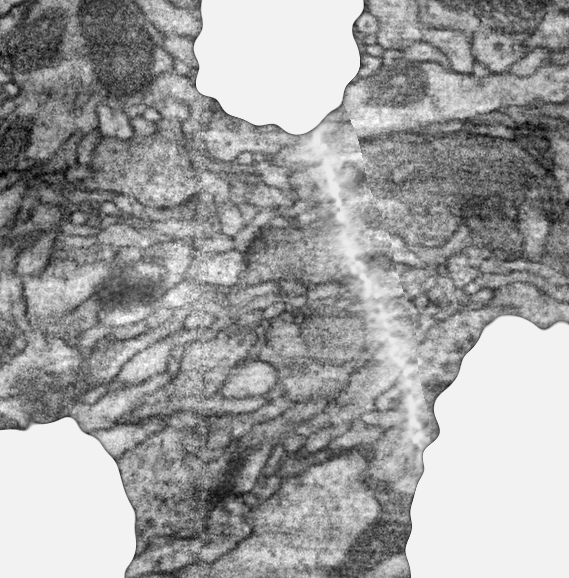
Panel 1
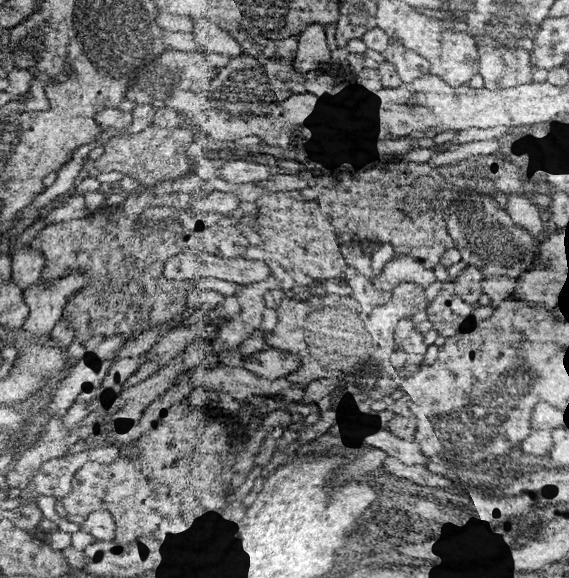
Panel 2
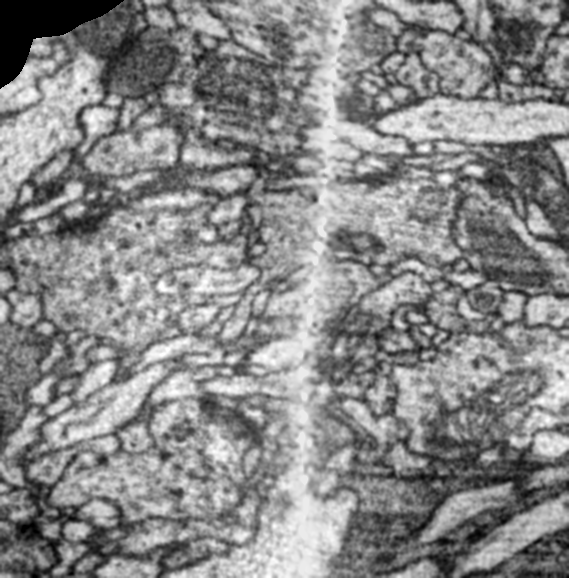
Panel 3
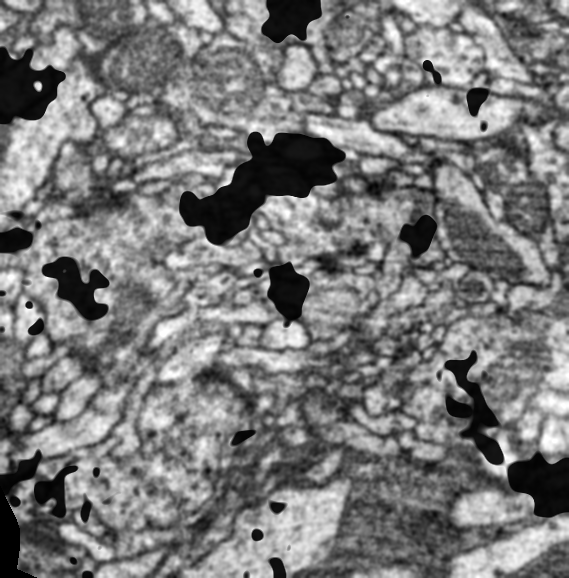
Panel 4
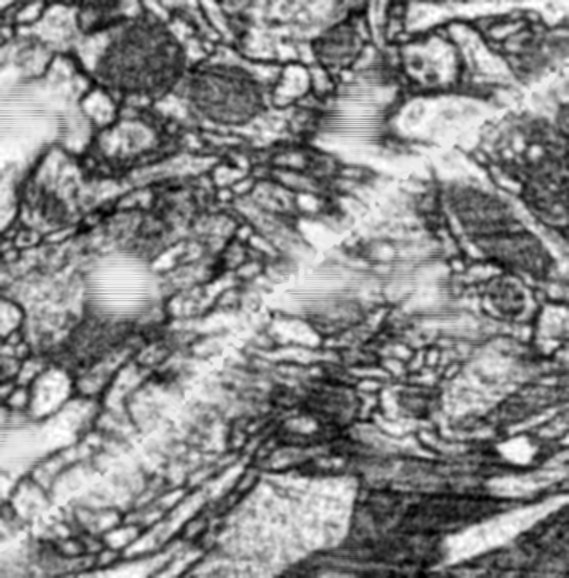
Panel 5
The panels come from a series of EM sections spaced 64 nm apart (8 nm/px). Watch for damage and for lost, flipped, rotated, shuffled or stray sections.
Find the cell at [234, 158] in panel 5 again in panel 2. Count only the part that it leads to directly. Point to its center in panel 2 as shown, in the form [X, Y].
[218, 202]

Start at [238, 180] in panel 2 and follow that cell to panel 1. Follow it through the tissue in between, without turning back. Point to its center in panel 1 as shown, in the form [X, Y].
[267, 199]

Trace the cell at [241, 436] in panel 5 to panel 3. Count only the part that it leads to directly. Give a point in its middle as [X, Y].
[253, 459]

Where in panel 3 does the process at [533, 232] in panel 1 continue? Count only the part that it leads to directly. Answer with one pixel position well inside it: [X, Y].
[540, 227]

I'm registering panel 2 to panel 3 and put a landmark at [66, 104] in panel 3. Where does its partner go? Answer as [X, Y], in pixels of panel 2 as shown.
[79, 111]

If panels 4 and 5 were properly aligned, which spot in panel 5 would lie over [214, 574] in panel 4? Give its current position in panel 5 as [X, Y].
[240, 525]

